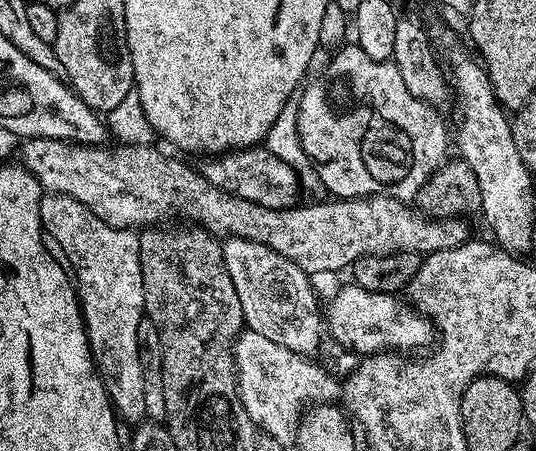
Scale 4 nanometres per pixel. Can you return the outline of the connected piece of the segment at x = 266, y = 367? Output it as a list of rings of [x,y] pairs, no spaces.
[[[243,332],[233,354],[238,398],[244,411],[248,411],[252,423],[259,430],[272,427],[278,419],[282,419],[282,413],[290,415],[290,409],[282,409],[282,403],[294,403],[294,407],[298,405],[296,424],[301,426],[308,407],[325,406],[339,400],[339,378],[336,379],[328,370],[321,369],[309,356],[288,351],[272,343],[272,339],[264,339],[264,335]]]

